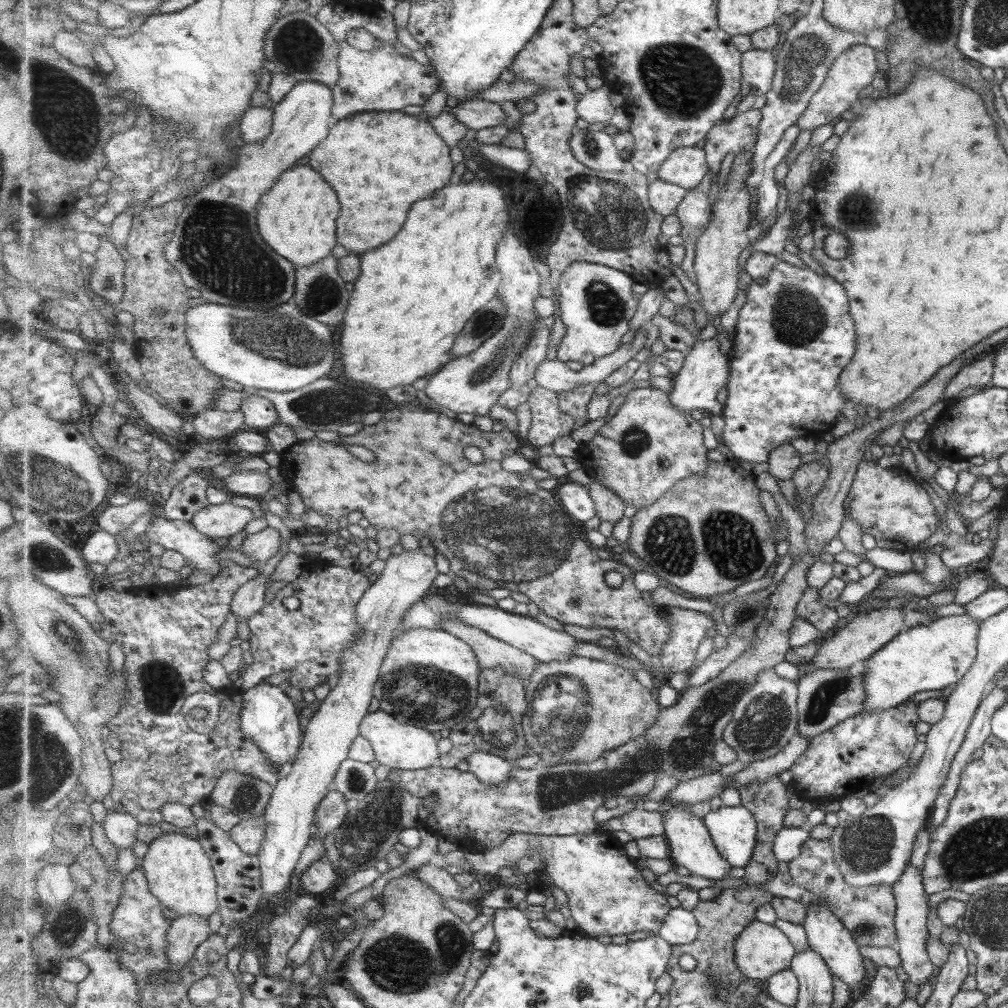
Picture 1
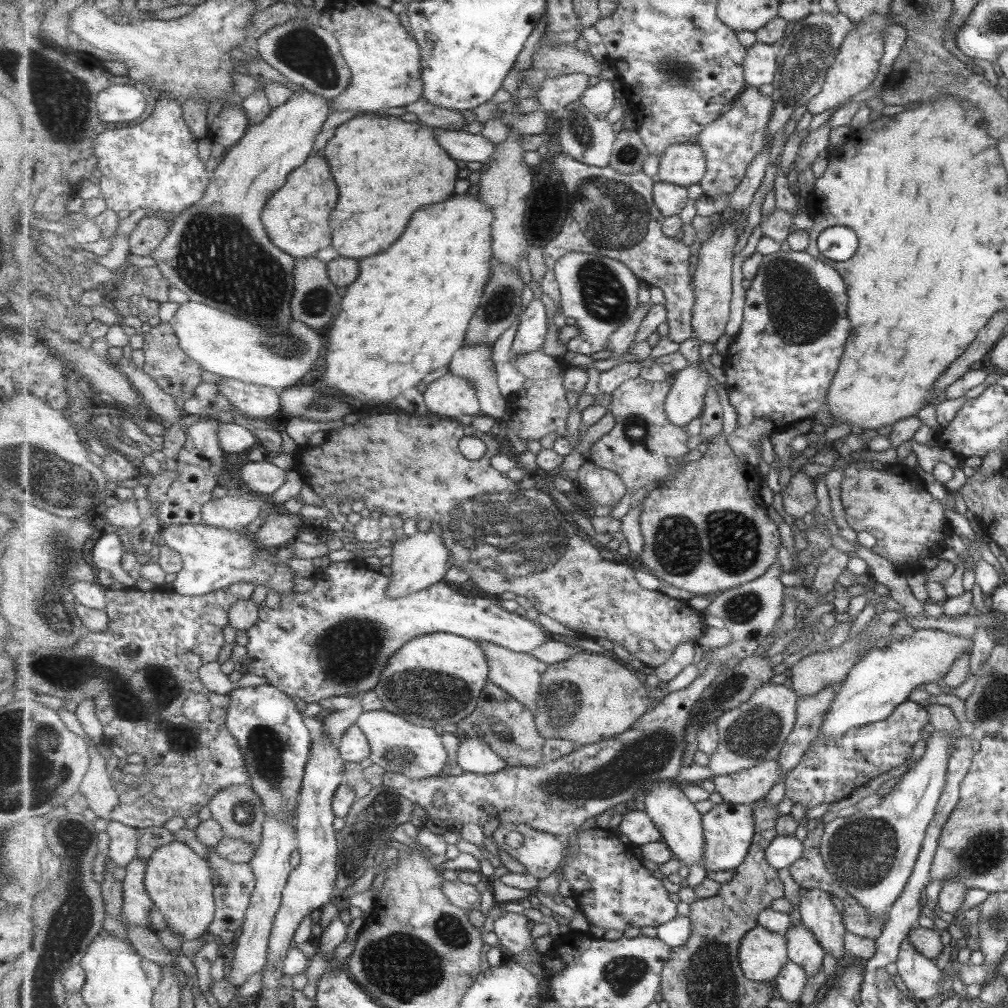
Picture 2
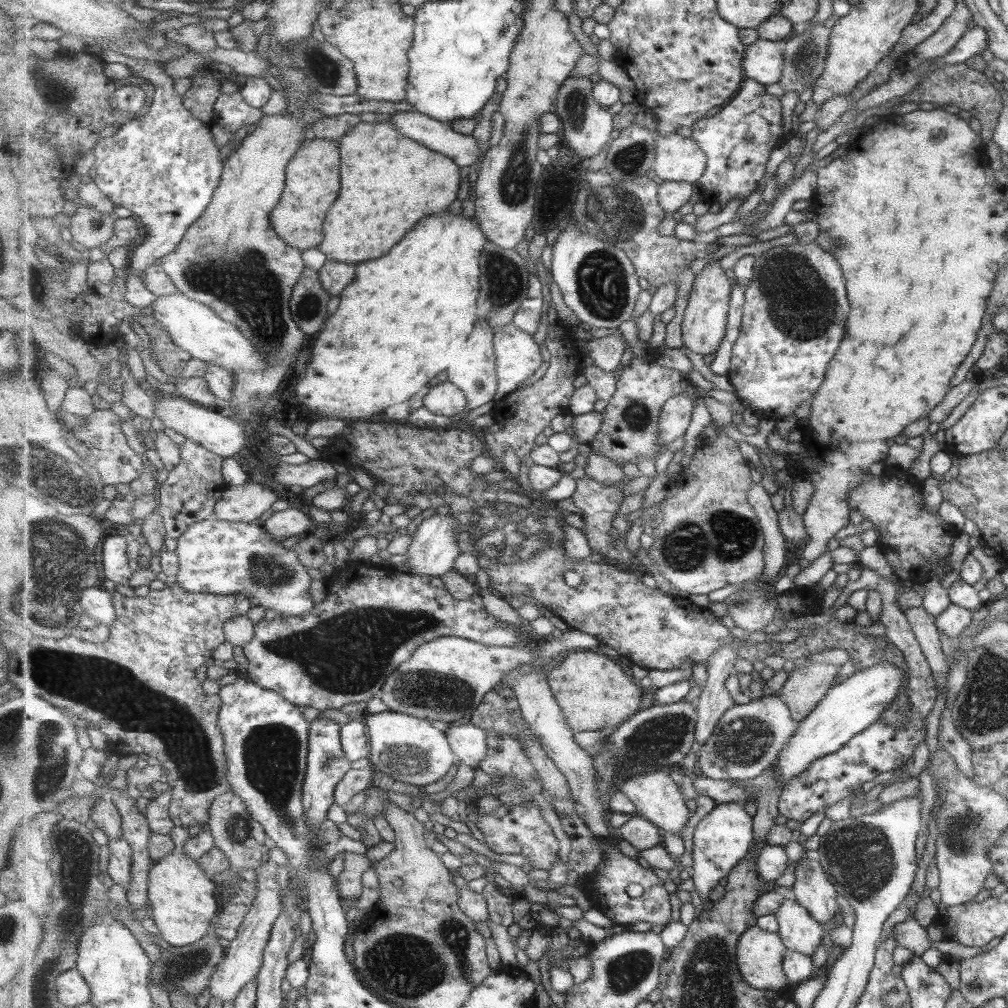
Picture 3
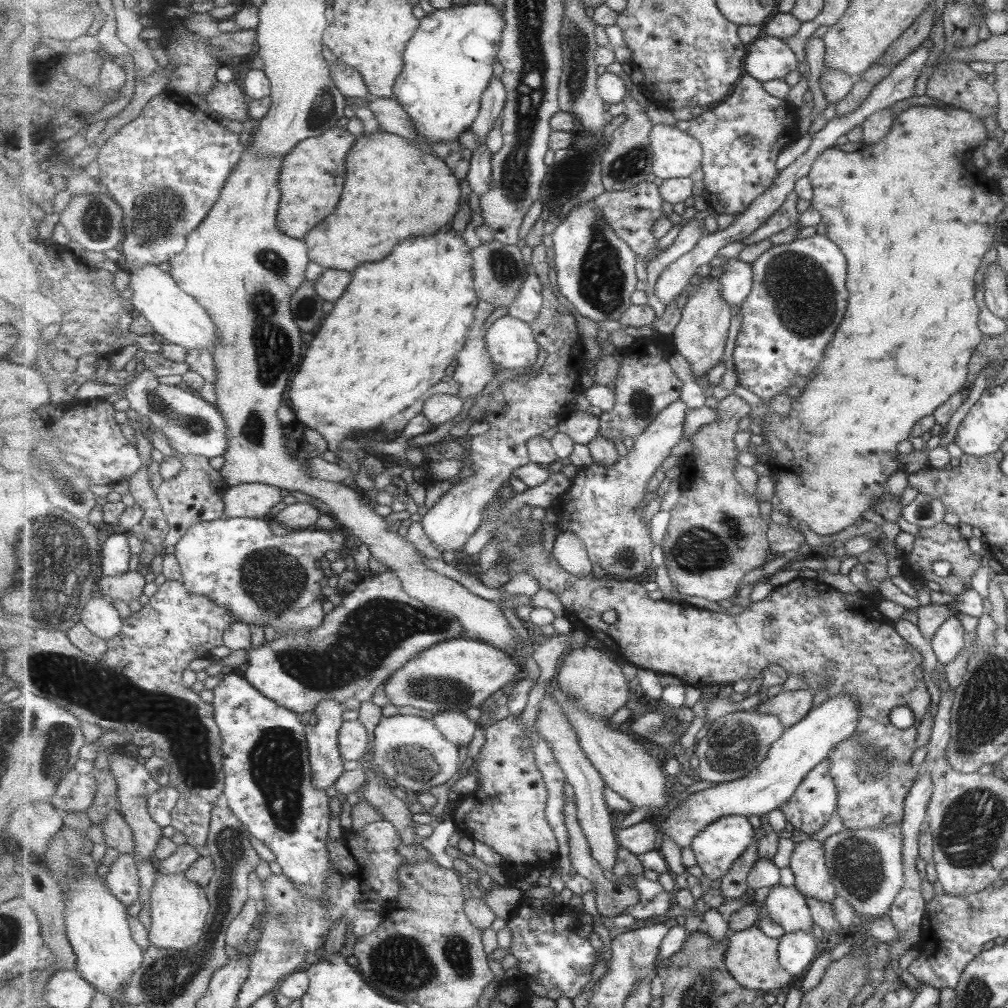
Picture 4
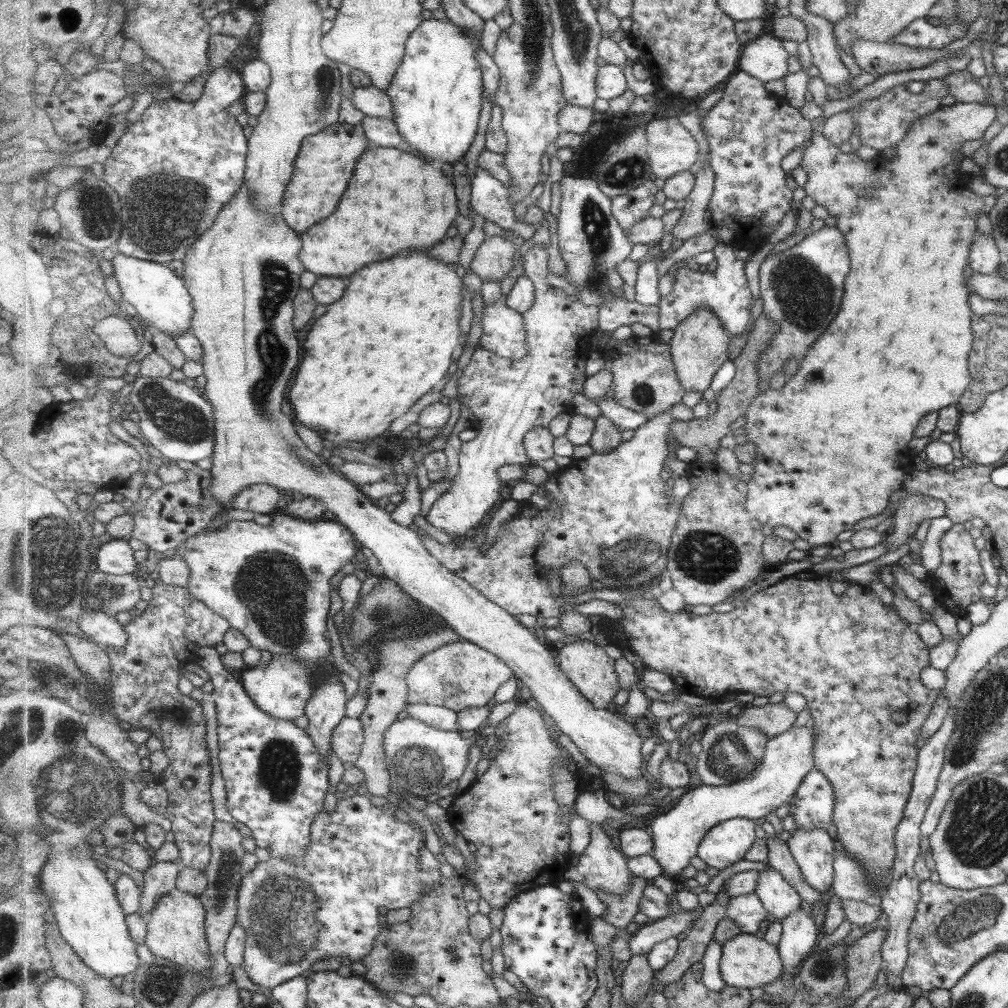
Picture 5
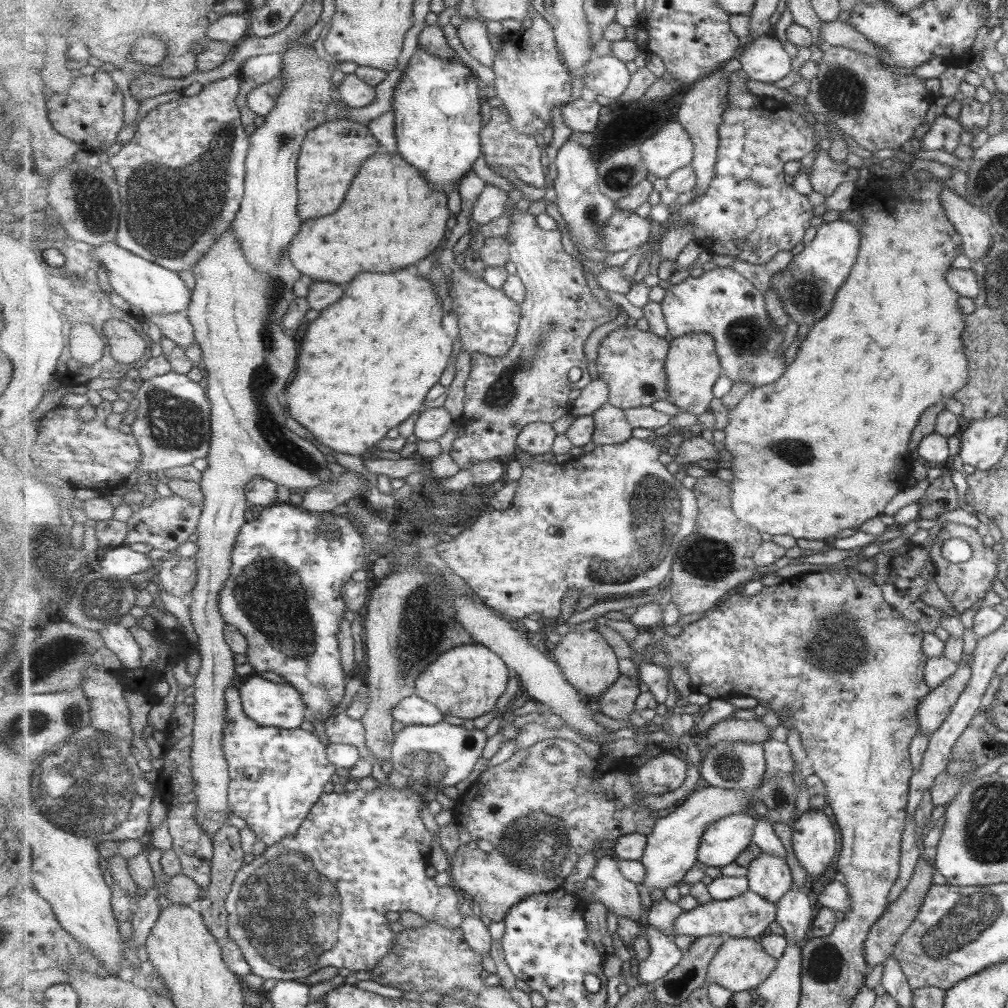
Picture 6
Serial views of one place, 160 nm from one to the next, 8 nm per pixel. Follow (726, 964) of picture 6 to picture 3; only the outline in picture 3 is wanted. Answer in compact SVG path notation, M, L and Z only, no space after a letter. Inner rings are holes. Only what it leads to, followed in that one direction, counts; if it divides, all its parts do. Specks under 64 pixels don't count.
M759 925L740 938L738 964L744 979L756 989L784 992L788 983L784 960L788 948L779 933L766 931Z

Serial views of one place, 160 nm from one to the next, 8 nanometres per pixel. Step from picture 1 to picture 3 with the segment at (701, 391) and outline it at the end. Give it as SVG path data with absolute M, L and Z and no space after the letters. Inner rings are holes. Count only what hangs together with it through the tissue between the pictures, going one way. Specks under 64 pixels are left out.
M689 394L673 396L665 404L660 416L660 441L662 444L673 442L685 436L687 429L692 427L695 402Z

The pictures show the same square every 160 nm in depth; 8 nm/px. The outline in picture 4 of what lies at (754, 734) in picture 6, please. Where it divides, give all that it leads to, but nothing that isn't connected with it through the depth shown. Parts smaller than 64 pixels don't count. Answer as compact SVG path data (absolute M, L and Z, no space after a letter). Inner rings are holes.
M797 689L781 691L775 697L762 700L755 709L780 716L788 729L801 722L812 711L813 702L813 692L809 689Z

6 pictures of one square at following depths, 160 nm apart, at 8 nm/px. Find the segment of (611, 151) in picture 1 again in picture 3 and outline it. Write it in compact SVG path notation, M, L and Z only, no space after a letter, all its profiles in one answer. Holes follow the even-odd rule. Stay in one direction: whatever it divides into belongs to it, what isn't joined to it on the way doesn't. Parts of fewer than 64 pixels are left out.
M570 76L561 87L558 107L555 110L563 121L562 144L567 145L585 160L601 154L603 148L609 146L617 134L614 114L595 100L594 86L595 83L591 82L586 76Z

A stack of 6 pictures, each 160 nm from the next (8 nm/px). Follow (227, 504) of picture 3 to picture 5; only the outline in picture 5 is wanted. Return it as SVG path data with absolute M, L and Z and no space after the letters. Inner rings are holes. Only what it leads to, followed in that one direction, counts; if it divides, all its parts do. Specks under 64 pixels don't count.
M253 484L245 487L233 499L233 506L237 510L250 510L255 514L272 515L277 510L281 496L279 488L270 484Z

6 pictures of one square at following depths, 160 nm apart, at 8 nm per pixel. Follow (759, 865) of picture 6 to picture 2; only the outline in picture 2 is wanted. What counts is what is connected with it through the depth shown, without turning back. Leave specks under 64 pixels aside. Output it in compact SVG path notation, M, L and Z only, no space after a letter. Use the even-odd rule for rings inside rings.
M804 924L791 926L785 936L789 941L790 960L802 966L809 978L824 968L826 952L817 942L817 937Z

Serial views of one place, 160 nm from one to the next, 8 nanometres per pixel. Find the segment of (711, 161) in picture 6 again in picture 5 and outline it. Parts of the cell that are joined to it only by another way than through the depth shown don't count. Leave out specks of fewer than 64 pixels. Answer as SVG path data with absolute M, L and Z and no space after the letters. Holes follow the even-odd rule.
M710 149L705 155L701 169L695 174L696 185L693 192L684 201L683 215L674 226L673 234L674 244L678 245L684 240L689 240L701 232L709 232L709 223L705 217L712 196L714 195L714 186L716 176L710 165Z

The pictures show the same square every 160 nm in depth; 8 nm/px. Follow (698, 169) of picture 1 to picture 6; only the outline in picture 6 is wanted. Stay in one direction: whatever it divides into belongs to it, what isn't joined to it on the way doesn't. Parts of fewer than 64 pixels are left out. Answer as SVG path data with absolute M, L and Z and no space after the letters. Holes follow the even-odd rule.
M677 120L663 126L652 137L643 140L641 152L649 167L651 177L667 180L676 170L689 166L694 161L696 146L689 131Z

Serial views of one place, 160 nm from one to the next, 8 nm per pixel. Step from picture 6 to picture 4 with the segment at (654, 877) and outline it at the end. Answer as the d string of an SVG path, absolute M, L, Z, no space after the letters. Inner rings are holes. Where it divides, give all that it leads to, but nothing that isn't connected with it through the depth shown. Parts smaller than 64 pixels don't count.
M849 695L827 698L801 722L785 730L761 767L740 780L719 783L713 788L693 793L684 798L677 810L661 817L657 825L661 827L663 836L673 837L684 849L691 846L693 839L709 824L723 816L755 815L762 819L772 810L780 809L797 792L809 773L821 765L837 745L853 736L858 727L858 716L860 708Z

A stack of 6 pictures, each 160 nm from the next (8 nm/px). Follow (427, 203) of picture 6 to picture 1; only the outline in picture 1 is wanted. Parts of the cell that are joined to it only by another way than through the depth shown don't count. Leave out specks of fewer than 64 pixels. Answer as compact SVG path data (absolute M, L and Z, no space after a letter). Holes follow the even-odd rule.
M369 111L333 121L330 135L313 149L309 158L307 164L333 184L343 204L339 244L359 252L339 260L339 274L348 283L362 274L363 252L391 242L407 222L411 204L445 188L455 170L451 147L431 121L404 111Z

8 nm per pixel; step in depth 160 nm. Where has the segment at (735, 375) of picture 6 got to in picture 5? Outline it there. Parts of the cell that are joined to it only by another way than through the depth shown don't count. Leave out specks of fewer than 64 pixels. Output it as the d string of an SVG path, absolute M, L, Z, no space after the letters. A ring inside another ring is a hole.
M717 240L716 246L712 249L718 267L713 272L693 272L689 268L678 270L675 278L675 289L673 293L662 298L660 303L661 330L675 331L682 323L693 314L699 307L709 307L715 311L717 318L721 320L723 328L730 334L730 337L751 336L755 328L756 321L751 325L751 314L749 307L753 294L749 290L749 280L745 274L745 263L735 256L733 244L727 245L721 240Z

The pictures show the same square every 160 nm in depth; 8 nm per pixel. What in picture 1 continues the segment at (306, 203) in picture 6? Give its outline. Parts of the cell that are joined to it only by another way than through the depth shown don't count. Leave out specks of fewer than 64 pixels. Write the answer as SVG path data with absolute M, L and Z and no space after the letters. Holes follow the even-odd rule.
M309 164L285 171L258 204L260 233L277 254L297 268L327 259L337 246L337 220L341 204L337 192Z

